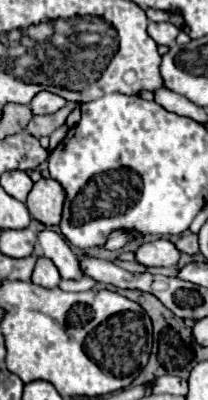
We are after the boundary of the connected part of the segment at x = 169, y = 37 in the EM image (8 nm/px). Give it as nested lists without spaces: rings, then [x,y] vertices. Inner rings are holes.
[[[148,22],[148,36],[162,46],[172,46],[178,36],[178,28],[170,22]]]

